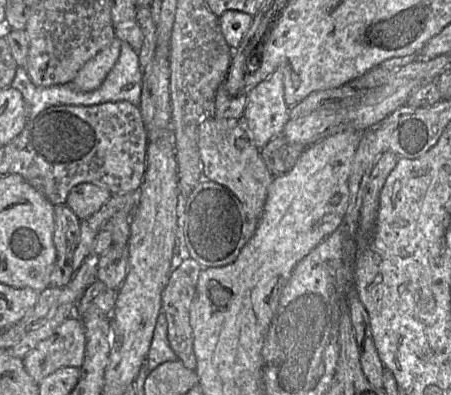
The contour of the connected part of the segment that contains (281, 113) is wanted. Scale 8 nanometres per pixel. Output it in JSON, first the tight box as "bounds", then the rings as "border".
{"bounds":[244,69,290,150],"border":[[[279,69],[247,91],[244,126],[259,150],[272,138],[282,134],[284,126],[290,118],[289,109],[290,107],[284,101],[283,73]]]}

